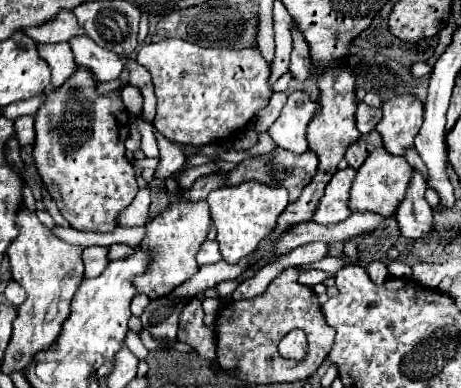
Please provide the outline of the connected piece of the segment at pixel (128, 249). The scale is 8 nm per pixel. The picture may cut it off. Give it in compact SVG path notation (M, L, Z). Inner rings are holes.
M113 244L109 246L109 260L119 260L119 258L125 258L133 252L133 246L127 246L127 244Z

